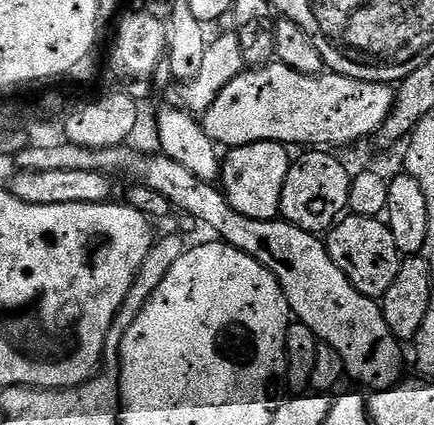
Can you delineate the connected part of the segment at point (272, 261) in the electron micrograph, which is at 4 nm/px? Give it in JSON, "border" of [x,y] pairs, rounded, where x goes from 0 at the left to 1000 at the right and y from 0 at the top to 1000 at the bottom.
{"border":[[[152,334],[150,341],[76,341],[71,346],[62,346],[41,362],[41,384],[46,398],[67,398],[69,402],[217,402],[219,407],[242,407],[244,414],[256,416],[260,421],[274,419],[272,412],[279,407],[281,414],[288,416],[288,428],[311,431],[318,435],[334,435],[336,440],[346,440],[355,449],[364,449],[364,459],[373,459],[373,468],[382,468],[387,475],[396,480],[399,494],[412,496],[415,492],[424,501],[435,501],[438,508],[445,511],[452,520],[463,520],[465,527],[472,529],[479,539],[491,539],[495,555],[505,560],[505,565],[514,567],[521,576],[537,576],[541,586],[548,591],[558,591],[567,600],[576,600],[585,612],[594,619],[604,619],[604,628],[613,628],[624,638],[627,645],[636,649],[636,661],[650,675],[650,685],[659,694],[659,704],[664,706],[664,725],[677,739],[680,753],[694,755],[698,765],[705,769],[714,769],[714,779],[724,779],[724,788],[730,798],[735,798],[744,809],[758,812],[760,816],[770,816],[770,826],[779,826],[779,835],[788,835],[788,854],[793,856],[793,875],[800,880],[804,889],[813,887],[820,896],[832,896],[839,906],[850,906],[850,918],[873,920],[880,915],[896,915],[901,906],[915,904],[924,894],[926,880],[922,875],[931,868],[931,831],[926,824],[924,805],[915,802],[912,793],[899,779],[899,769],[889,760],[889,751],[885,748],[882,725],[859,701],[846,699],[843,694],[834,694],[827,685],[820,682],[818,675],[806,666],[806,656],[797,656],[797,647],[788,647],[788,638],[779,638],[779,628],[770,619],[770,609],[760,609],[760,600],[756,598],[753,574],[730,551],[707,548],[703,539],[696,534],[687,534],[684,529],[671,529],[666,520],[652,515],[638,515],[631,520],[606,520],[604,515],[576,515],[567,506],[558,506],[548,496],[539,496],[539,487],[530,487],[530,478],[516,464],[514,452],[491,428],[486,426],[468,426],[465,421],[456,421],[456,412],[445,412],[435,398],[429,393],[417,393],[415,386],[401,384],[401,374],[392,374],[380,365],[380,360],[371,360],[366,355],[350,360],[329,360],[323,351],[302,351],[302,339],[288,336],[272,344],[244,346],[242,351],[210,351],[207,346],[180,346],[171,336]]]}

